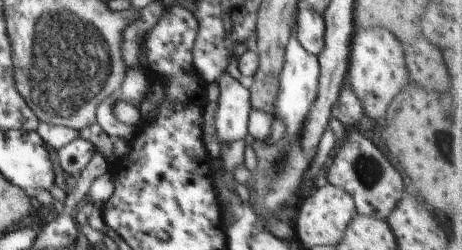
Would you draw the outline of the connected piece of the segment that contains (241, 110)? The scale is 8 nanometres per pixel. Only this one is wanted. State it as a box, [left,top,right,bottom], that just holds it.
[215,71,251,145]

